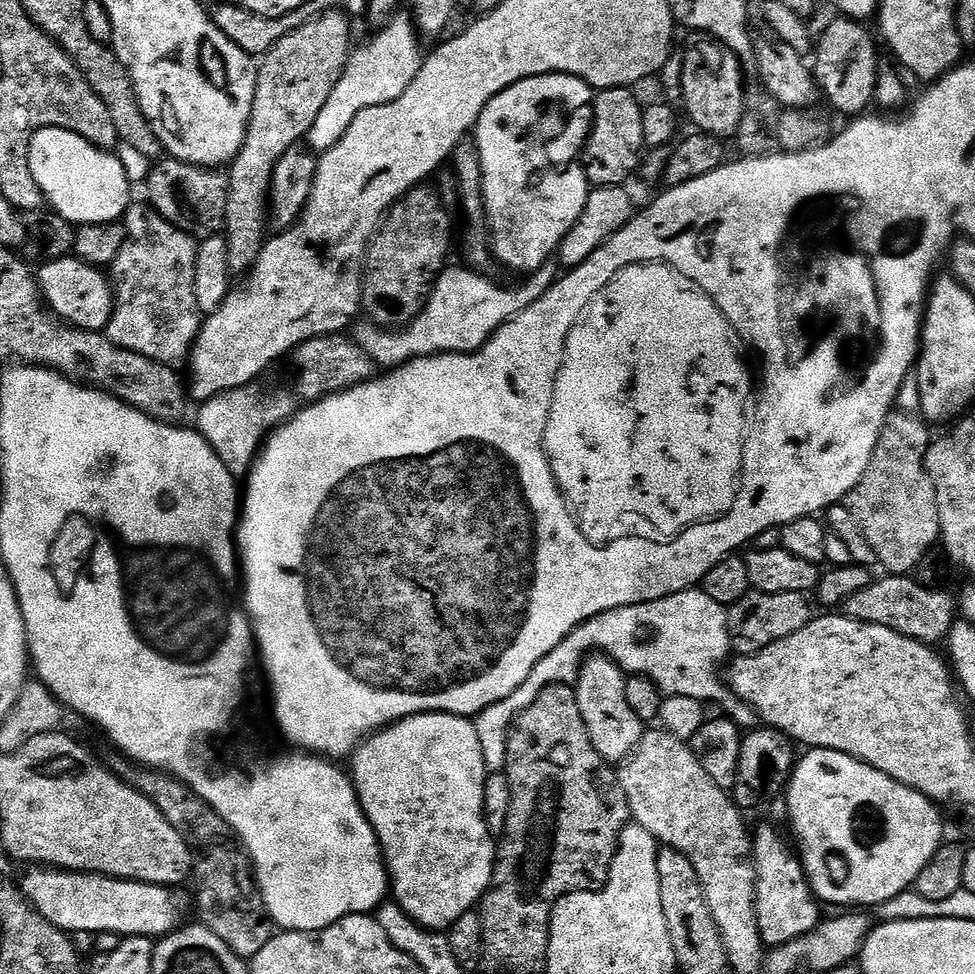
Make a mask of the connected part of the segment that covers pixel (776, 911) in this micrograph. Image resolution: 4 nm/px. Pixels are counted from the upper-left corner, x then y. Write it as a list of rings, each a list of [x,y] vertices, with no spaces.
[[[764,824],[755,829],[752,836],[752,864],[756,867],[756,913],[758,930],[765,945],[777,946],[794,942],[814,931],[822,921],[821,901],[812,890],[804,874],[804,865],[797,853],[788,849],[788,844]]]

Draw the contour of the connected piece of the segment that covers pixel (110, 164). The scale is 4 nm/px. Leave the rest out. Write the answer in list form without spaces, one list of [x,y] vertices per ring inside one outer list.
[[[43,128],[32,135],[30,174],[34,174],[47,207],[73,226],[111,224],[128,211],[130,185],[118,156],[94,146],[71,128]]]

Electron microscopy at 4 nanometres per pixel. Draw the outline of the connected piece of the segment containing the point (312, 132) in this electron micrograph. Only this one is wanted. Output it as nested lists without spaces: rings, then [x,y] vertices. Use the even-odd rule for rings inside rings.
[[[397,14],[379,29],[380,32],[369,44],[355,49],[348,57],[348,65],[344,67],[342,78],[338,78],[338,86],[330,93],[326,106],[310,126],[306,137],[307,147],[317,154],[329,152],[350,130],[350,122],[362,114],[362,110],[370,110],[370,106],[382,106],[386,102],[394,102],[414,82],[422,63],[420,52],[421,37],[416,31],[415,23],[407,15]]]

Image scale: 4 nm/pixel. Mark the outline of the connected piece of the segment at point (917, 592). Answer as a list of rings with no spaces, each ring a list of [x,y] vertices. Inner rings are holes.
[[[884,578],[888,580],[873,579],[866,590],[858,590],[858,594],[852,594],[848,601],[842,606],[843,615],[849,616],[851,620],[866,622],[874,626],[886,626],[903,636],[909,636],[911,640],[917,640],[919,644],[936,646],[936,643],[947,641],[952,625],[958,620],[958,604],[955,599],[947,596],[947,591],[935,588],[924,588],[917,584],[912,578]]]

